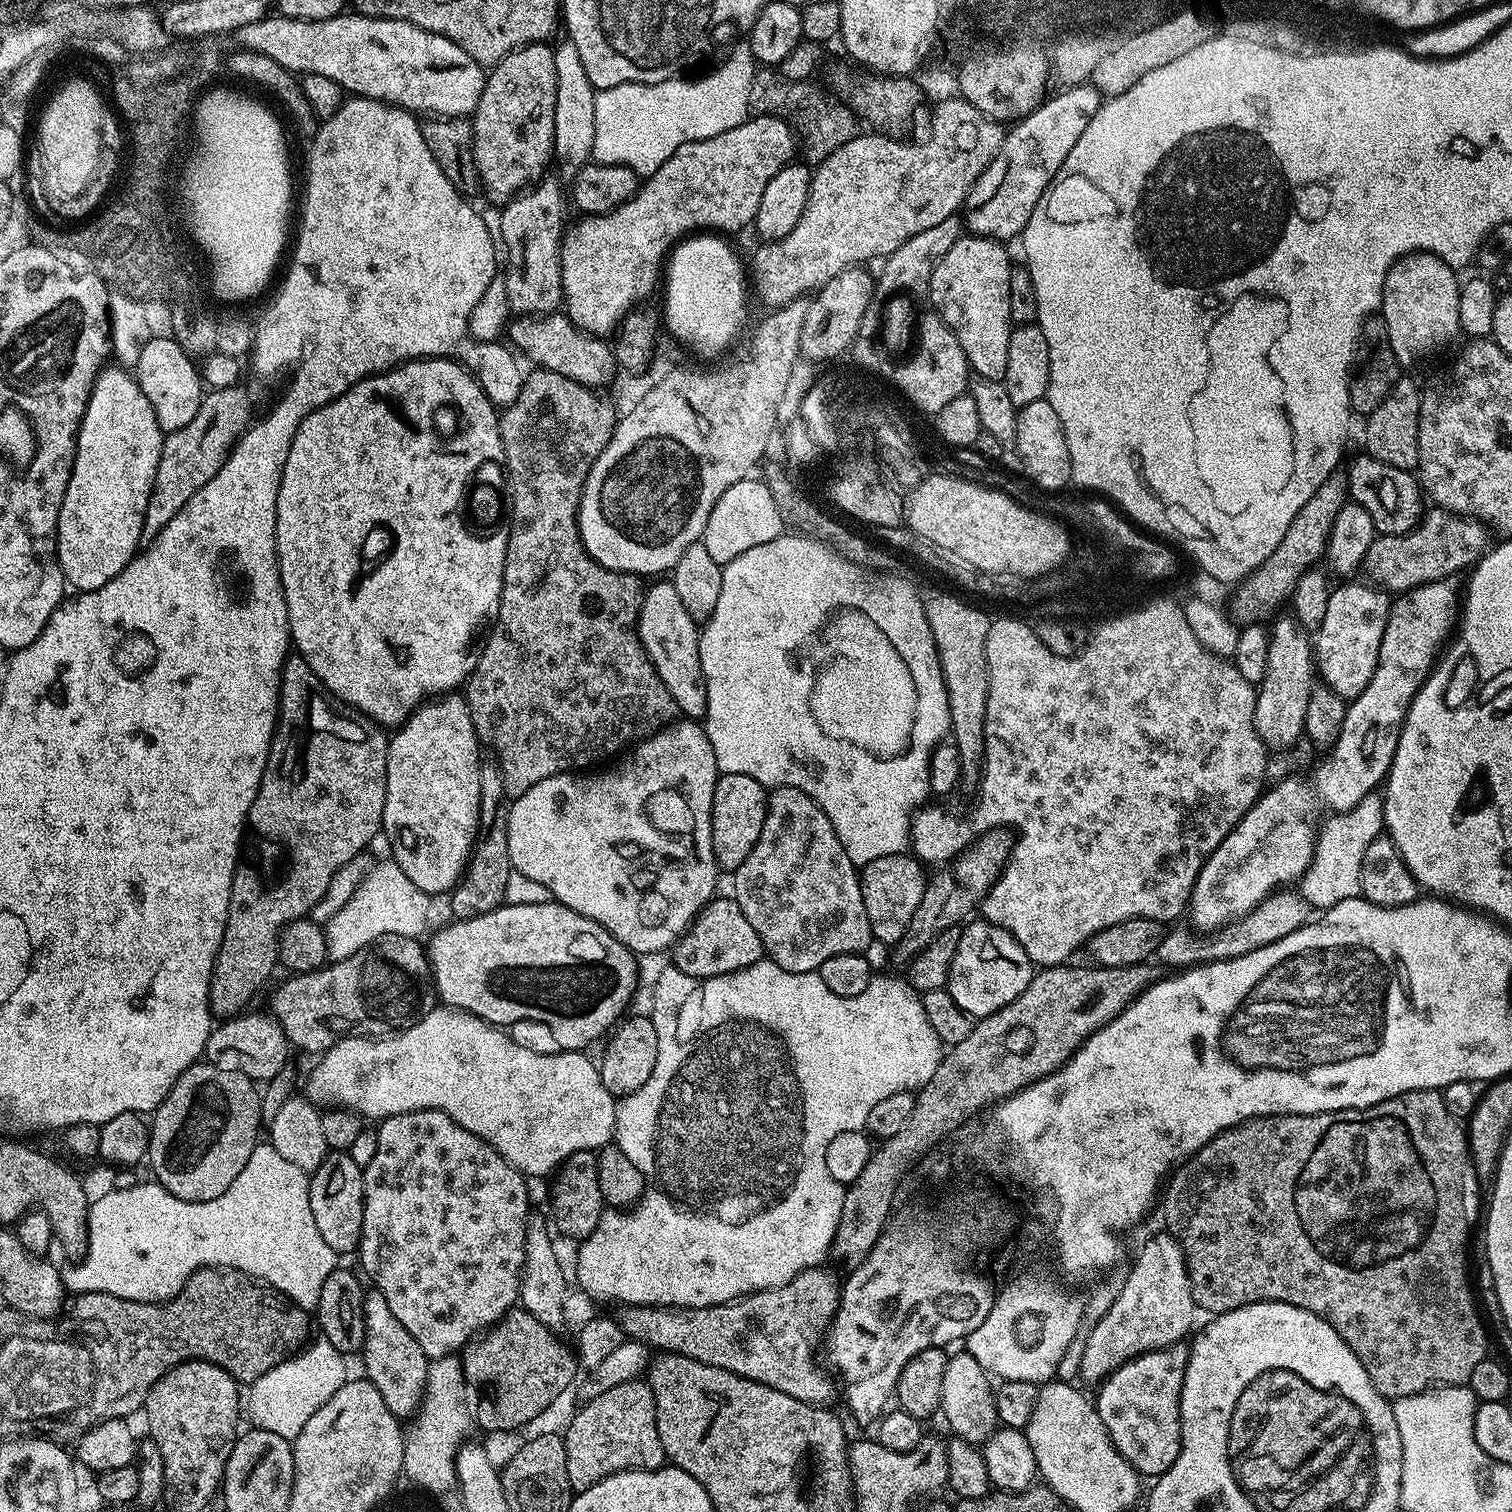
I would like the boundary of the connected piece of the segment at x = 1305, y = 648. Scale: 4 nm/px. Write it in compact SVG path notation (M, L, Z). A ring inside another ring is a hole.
M1277 615L1268 632L1268 657L1256 688L1254 726L1265 748L1291 749L1305 735L1306 702L1314 687L1314 644L1291 615ZM1276 620L1276 621L1275 621ZM1313 676L1313 680L1312 680Z

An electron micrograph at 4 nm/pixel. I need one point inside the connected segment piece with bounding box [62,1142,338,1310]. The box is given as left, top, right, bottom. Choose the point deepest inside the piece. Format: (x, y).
(144, 1244)

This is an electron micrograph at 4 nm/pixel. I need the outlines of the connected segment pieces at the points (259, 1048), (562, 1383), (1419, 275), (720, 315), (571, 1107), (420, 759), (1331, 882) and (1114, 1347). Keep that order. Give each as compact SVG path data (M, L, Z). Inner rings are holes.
M249 1011L247 1014L237 1014L220 1022L208 1033L208 1046L206 1049L207 1063L218 1066L218 1070L230 1070L243 1076L248 1076L253 1082L267 1082L272 1080L279 1072L285 1071L290 1053L290 1045L282 1026L271 1016L259 1016L258 1013Z
M513 1310L507 1312L500 1319L499 1324L495 1325L487 1335L477 1339L471 1345L472 1352L465 1351L463 1353L465 1394L470 1405L471 1419L476 1428L482 1428L481 1430L485 1433L520 1429L530 1419L541 1414L542 1410L545 1410L546 1406L550 1405L550 1402L554 1401L554 1398L557 1398L562 1390L574 1384L576 1372L578 1373L577 1357L574 1355L573 1349L571 1352L556 1336L559 1335L542 1322L538 1322L538 1318L534 1318L534 1314L523 1310Z
M1411 252L1408 256L1401 256L1394 262L1394 266L1390 266L1382 290L1379 315L1386 326L1390 350L1394 350L1394 358L1400 364L1401 369L1408 370L1411 364L1416 364L1419 360L1424 360L1427 356L1442 351L1447 344L1455 342L1456 336L1461 335L1458 322L1461 281L1456 280L1456 276L1454 269L1432 252Z
M694 234L672 250L666 264L664 316L669 335L704 358L726 351L746 318L746 270L731 246L716 234Z
M437 1006L426 1013L424 1019L419 1020L414 1026L405 1028L402 1032L385 1035L383 1038L373 1038L367 1034L345 1035L348 1036L345 1040L337 1039L332 1047L317 1059L320 1061L313 1066L312 1073L308 1076L306 1099L317 1106L331 1106L332 1108L343 1108L349 1112L355 1112L361 1118L369 1116L373 1122L379 1122L394 1114L436 1108L439 1112L445 1112L454 1122L458 1122L458 1126L470 1130L470 1134L474 1134L480 1140L486 1141L491 1148L498 1150L498 1154L502 1154L502 1158L506 1158L506 1162L510 1162L510 1166L514 1166L528 1178L544 1176L547 1172L552 1171L552 1173L555 1173L564 1161L576 1152L591 1152L611 1145L616 1130L616 1105L618 1100L617 1097L610 1094L610 1090L606 1090L606 1086L602 1086L597 1061L584 1056L588 1054L580 1050L535 1052L534 1049L527 1048L526 1045L519 1044L516 1040L511 1040L504 1032L507 1031L503 1027L487 1024L485 1020L469 1012L461 1012L460 1009L451 1006Z
M444 694L439 698L429 699L420 705L403 724L399 725L391 733L388 741L388 757L386 758L386 806L382 810L383 835L388 835L388 844L392 847L391 859L396 862L398 867L402 868L402 873L410 878L418 886L419 890L424 891L431 898L437 898L445 892L451 893L452 890L460 883L461 877L464 875L465 868L468 865L469 856L472 852L472 845L476 841L476 832L479 826L479 778L482 760L480 760L480 748L482 749L482 741L476 734L476 727L472 721L472 715L468 709L467 699L460 694Z
M1376 792L1362 798L1349 812L1327 817L1317 833L1317 846L1311 866L1298 884L1304 900L1313 909L1327 910L1338 902L1360 896L1362 861L1366 849L1384 829L1384 799Z
M1167 1234L1152 1236L1140 1248L1124 1285L1113 1295L1112 1305L1101 1317L1094 1320L1093 1328L1088 1332L1088 1352L1080 1352L1079 1379L1085 1380L1091 1386L1099 1385L1114 1370L1122 1367L1127 1360L1133 1360L1143 1352L1153 1352L1159 1348L1165 1348L1171 1344L1183 1341L1188 1331L1191 1333L1192 1319L1198 1316L1198 1309L1192 1291L1190 1290L1190 1278L1184 1262L1184 1252L1180 1249L1180 1243Z

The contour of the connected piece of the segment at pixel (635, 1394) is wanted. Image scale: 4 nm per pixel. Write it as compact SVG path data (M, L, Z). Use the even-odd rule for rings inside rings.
M643 1379L622 1382L606 1394L587 1401L562 1436L566 1446L566 1470L574 1490L589 1488L619 1472L665 1467L662 1438L658 1438L656 1403L652 1388Z

